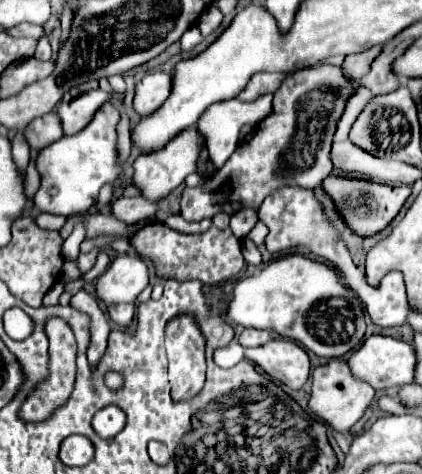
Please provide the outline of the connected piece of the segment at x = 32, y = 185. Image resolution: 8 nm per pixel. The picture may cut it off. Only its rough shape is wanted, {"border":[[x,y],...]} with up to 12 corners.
{"border":[[32,162],[26,170],[25,195],[28,204],[40,185],[40,176]]}

